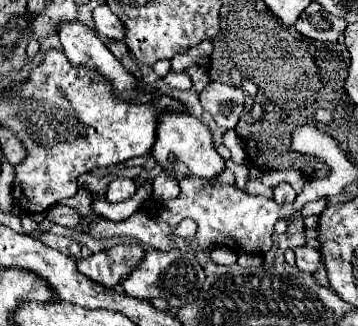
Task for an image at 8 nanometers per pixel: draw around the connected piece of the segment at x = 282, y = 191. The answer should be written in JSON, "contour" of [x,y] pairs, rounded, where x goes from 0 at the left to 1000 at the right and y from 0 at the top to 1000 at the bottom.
{"contour":[[[782,558],[771,577],[765,577],[765,620],[777,626],[804,626],[804,620],[821,620],[821,601],[827,589],[816,577],[804,577],[804,558]]]}

